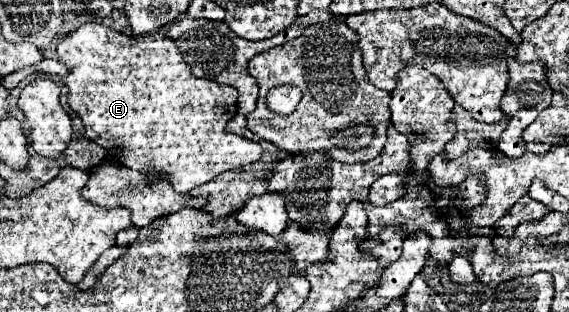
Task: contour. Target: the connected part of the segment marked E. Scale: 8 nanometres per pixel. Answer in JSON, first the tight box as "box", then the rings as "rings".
{"box":[57,22,263,192],"rings":[[[89,22],[65,34],[57,44],[59,60],[69,68],[63,84],[69,88],[69,106],[77,112],[85,126],[85,136],[107,150],[111,158],[133,170],[155,170],[173,184],[177,192],[187,192],[207,184],[225,170],[237,170],[257,162],[263,148],[243,136],[225,130],[227,122],[237,114],[237,90],[227,84],[199,80],[185,66],[175,42],[161,34],[141,34],[141,38],[125,36],[105,24]]]}

